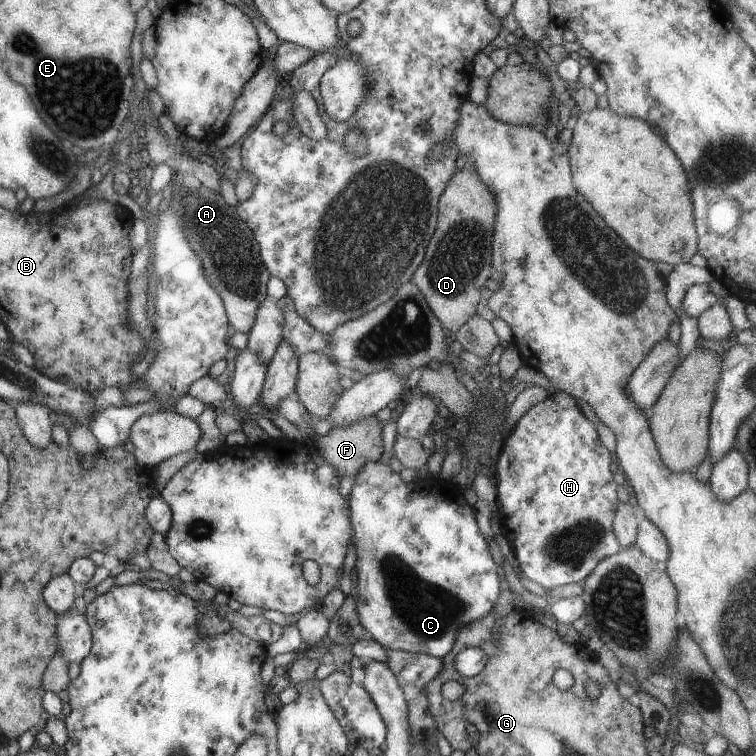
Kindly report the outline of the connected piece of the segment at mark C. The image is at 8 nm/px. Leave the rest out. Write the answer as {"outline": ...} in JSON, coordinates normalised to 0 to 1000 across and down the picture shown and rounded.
{"outline":[[[484,611],[481,619],[470,630],[470,638],[463,656],[460,657],[464,677],[467,718],[471,724],[472,742],[470,751],[474,759],[474,783],[471,787],[471,810],[476,815],[476,825],[480,832],[513,860],[532,860],[548,865],[569,865],[569,868],[583,872],[593,865],[603,847],[603,836],[619,823],[635,820],[640,813],[653,807],[659,790],[661,788],[661,763],[648,730],[649,720],[638,709],[630,690],[627,671],[614,652],[614,647],[599,636],[587,636],[581,630],[557,630],[544,638],[537,638],[532,626],[521,624],[516,612]]]}

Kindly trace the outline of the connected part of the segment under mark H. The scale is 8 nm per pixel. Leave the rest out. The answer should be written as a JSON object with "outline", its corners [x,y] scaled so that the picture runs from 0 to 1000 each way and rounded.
{"outline":[[[730,516],[718,532],[710,533],[697,544],[672,573],[653,624],[657,636],[659,685],[664,708],[675,717],[681,738],[685,741],[687,751],[698,767],[714,772],[722,780],[757,770],[767,770],[778,765],[788,749],[800,738],[821,728],[820,717],[817,717],[811,700],[811,688],[815,683],[815,669],[817,669],[819,661],[815,652],[816,640],[812,636],[810,622],[807,622],[807,614],[810,614],[810,599],[796,589],[791,571],[788,571],[787,561],[770,545],[770,540],[767,536],[765,537],[762,526],[749,519]]]}

